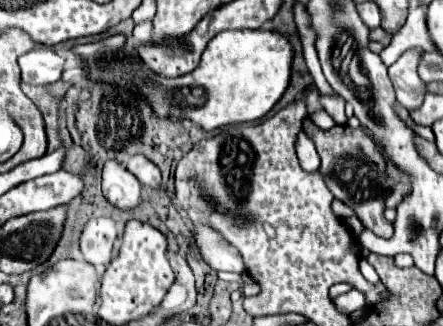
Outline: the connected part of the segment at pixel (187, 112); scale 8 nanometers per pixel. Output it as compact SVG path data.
M226 30L216 34L216 38L208 44L208 48L202 54L200 66L180 78L162 78L148 70L140 58L132 56L134 50L126 44L124 36L110 36L100 42L92 44L80 44L74 46L74 52L80 54L90 70L92 78L100 78L106 82L116 82L118 86L126 86L132 94L140 94L154 106L158 116L174 116L174 118L188 118L200 124L206 132L226 126L226 124L238 124L238 122L254 122L266 116L272 106L282 98L290 84L292 76L292 60L294 60L294 46L290 44L288 36L280 34L278 30Z

